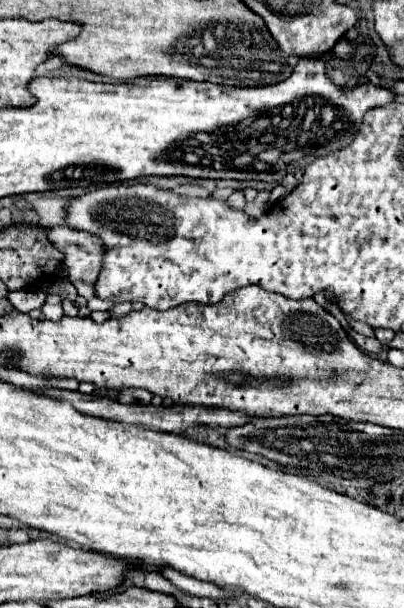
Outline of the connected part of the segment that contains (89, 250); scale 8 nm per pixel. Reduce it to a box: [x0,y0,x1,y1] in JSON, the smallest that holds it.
[49,227,105,299]

